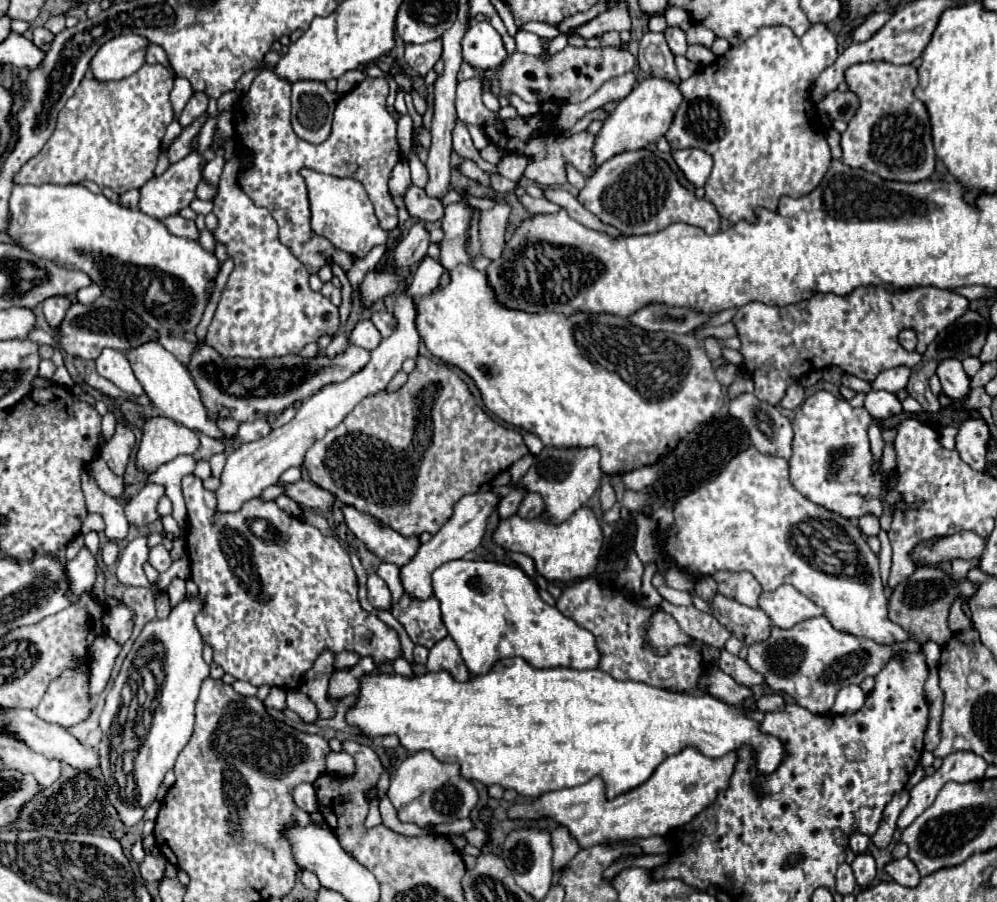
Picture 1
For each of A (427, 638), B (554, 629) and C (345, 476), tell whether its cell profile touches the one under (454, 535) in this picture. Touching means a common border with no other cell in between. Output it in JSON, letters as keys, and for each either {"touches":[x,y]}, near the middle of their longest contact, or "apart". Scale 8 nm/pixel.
{"A":{"touches":[416,597]},"B":{"touches":[441,565]},"C":{"touches":[452,510]}}

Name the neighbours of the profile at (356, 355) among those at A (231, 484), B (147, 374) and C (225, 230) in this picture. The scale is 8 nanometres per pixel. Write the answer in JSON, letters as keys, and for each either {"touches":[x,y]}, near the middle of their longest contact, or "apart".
{"A":{"touches":[342,380]},"B":{"touches":[200,393]},"C":{"touches":[246,357]}}

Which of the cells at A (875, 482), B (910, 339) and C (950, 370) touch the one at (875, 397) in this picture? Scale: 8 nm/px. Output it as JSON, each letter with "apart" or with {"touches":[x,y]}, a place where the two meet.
{"A":{"touches":[868,413]},"B":"apart","C":"apart"}

